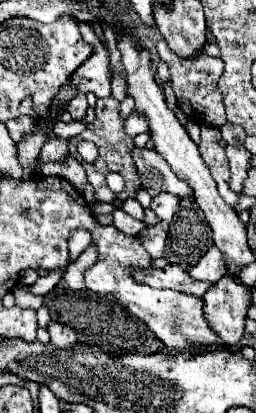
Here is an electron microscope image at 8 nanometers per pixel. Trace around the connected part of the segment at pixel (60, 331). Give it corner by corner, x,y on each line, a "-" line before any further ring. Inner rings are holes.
50,320
46,330
50,334
50,342
58,348
70,348
76,344
76,332
58,320

